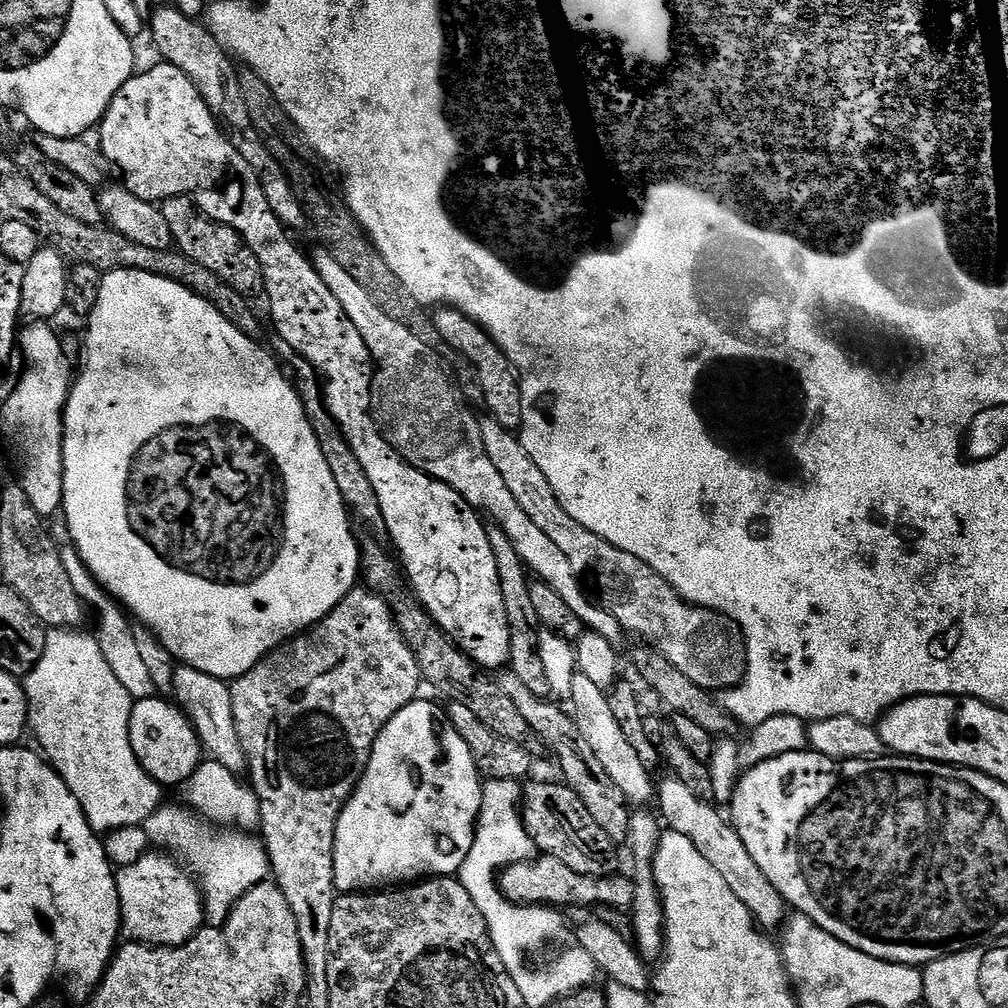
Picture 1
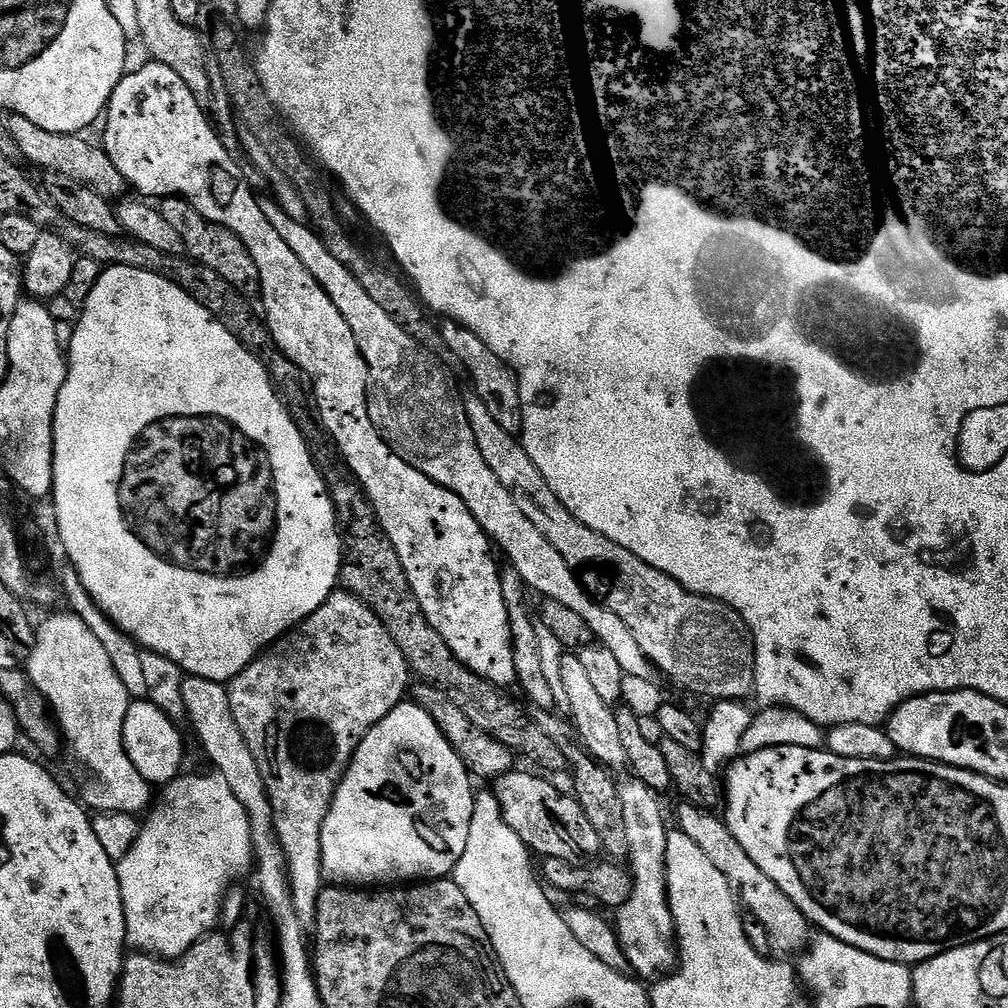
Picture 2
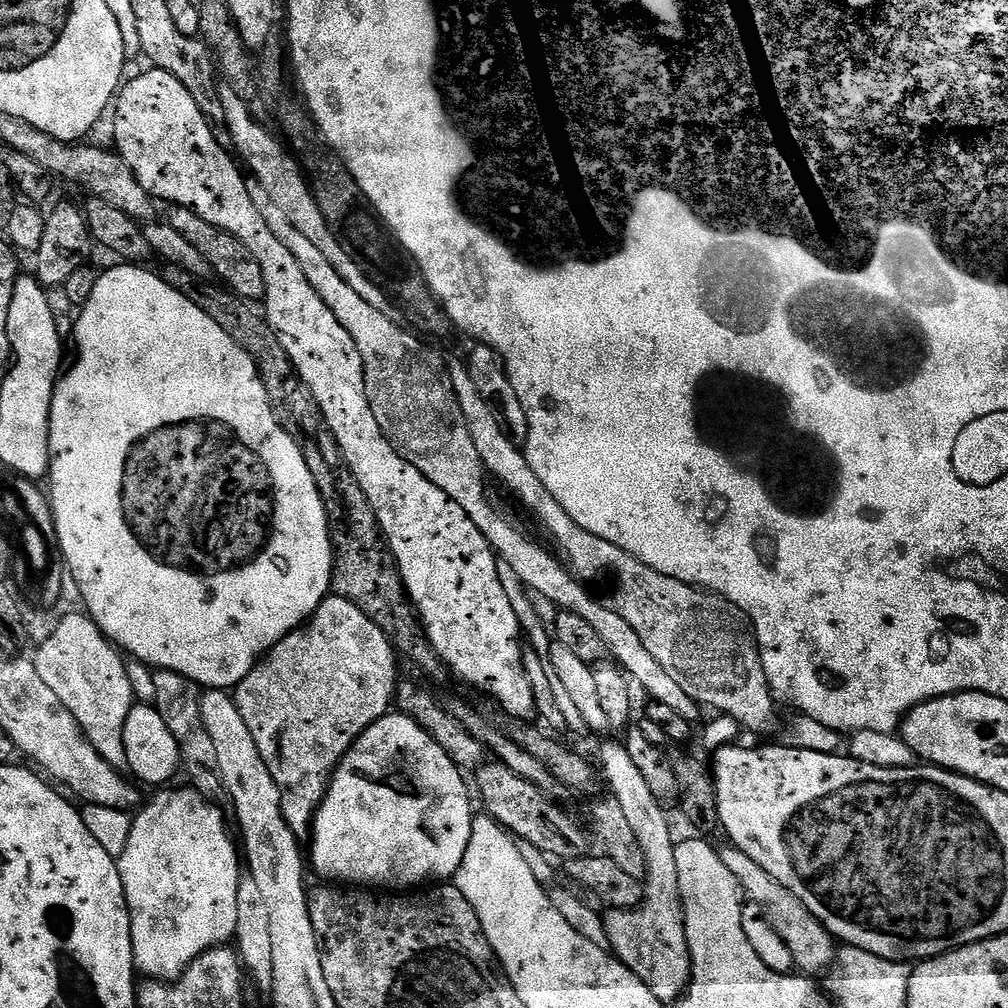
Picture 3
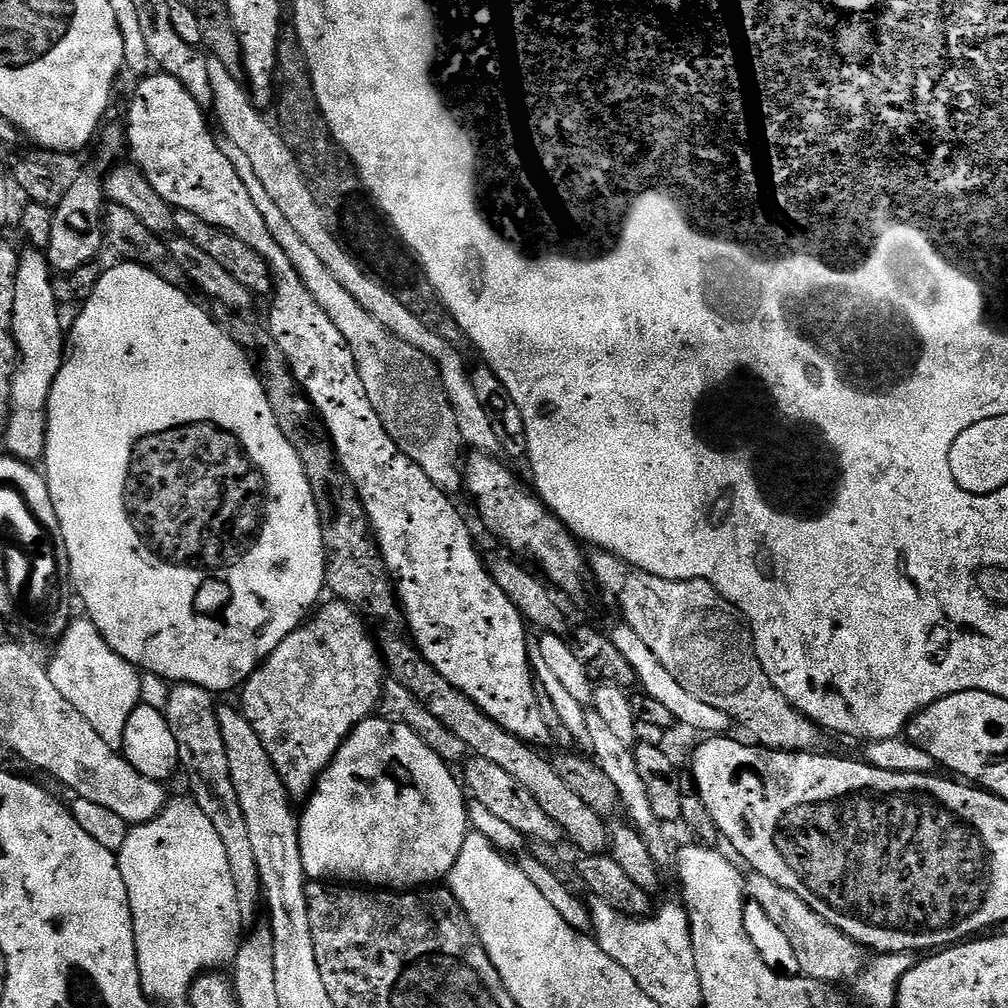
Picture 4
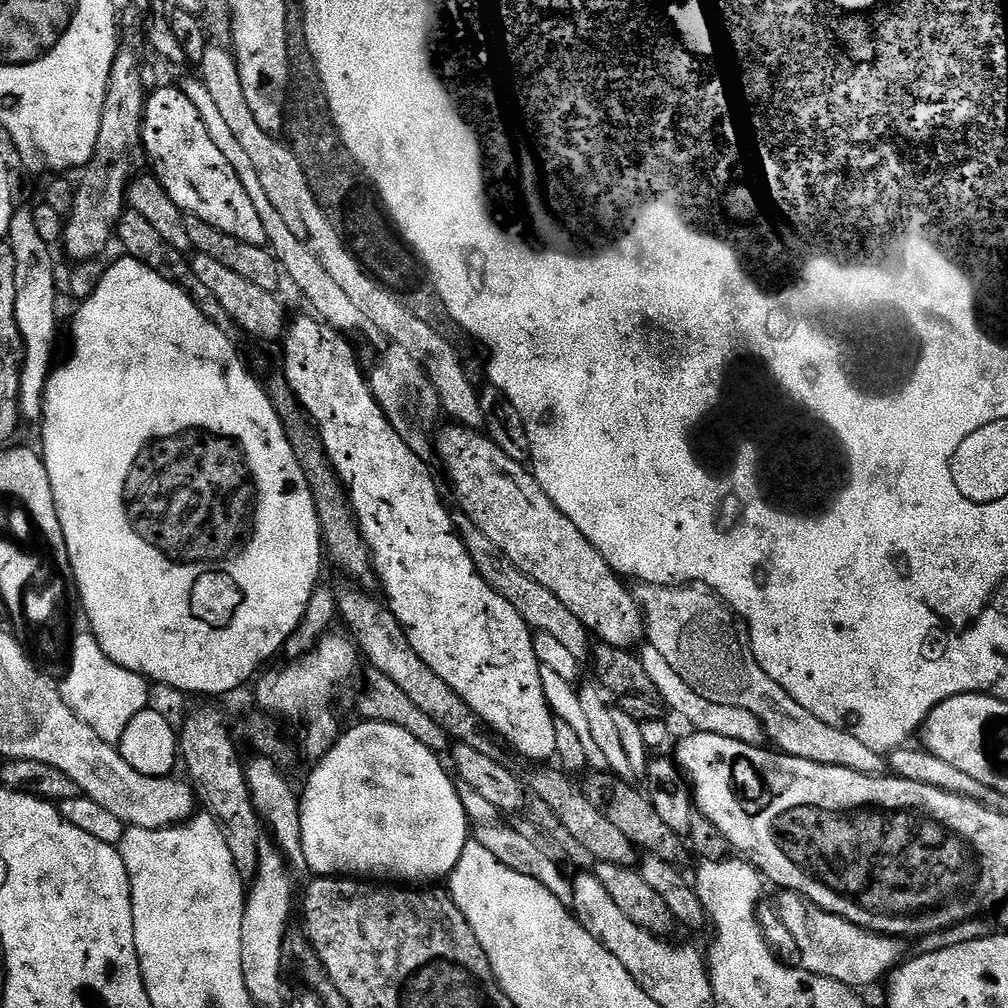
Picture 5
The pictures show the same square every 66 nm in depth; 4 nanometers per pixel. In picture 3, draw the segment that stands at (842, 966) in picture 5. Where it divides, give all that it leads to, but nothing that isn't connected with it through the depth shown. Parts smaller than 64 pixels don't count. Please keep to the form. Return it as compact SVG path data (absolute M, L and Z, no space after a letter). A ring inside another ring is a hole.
M735 846L727 847L719 849L722 862L726 862L726 870L734 874L743 895L747 899L749 896L764 911L769 926L780 935L780 940L788 947L793 962L800 967L797 969L804 974L816 974L812 972L823 973L831 968L836 959L838 944L834 937L825 930L824 924L818 922L818 918L814 918L814 914L810 914L810 910L806 910L804 903L794 898L794 894L786 890L782 882L770 878L770 874L766 874L766 870L762 870L762 866L758 866L758 862L750 858L750 854L746 854L741 848Z

